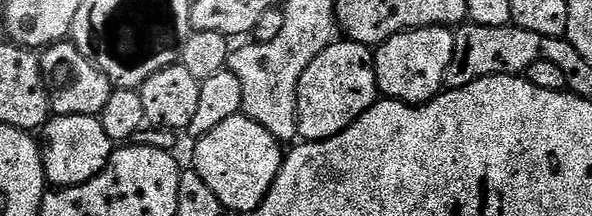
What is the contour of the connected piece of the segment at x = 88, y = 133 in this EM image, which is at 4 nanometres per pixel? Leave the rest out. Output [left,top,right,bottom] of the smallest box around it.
[40,115,114,188]

